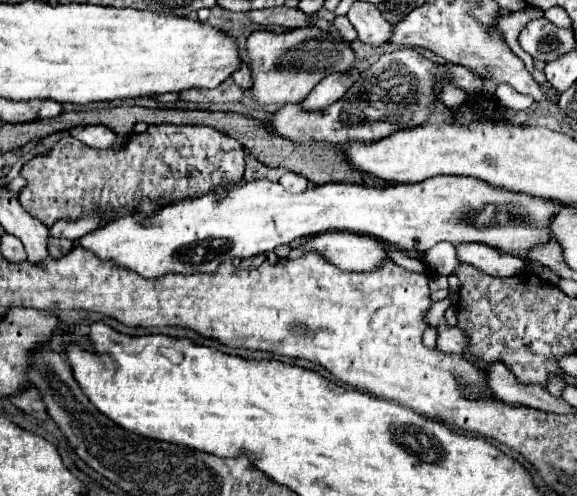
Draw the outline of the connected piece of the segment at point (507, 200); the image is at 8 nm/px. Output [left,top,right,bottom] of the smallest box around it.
[77,176,557,278]

